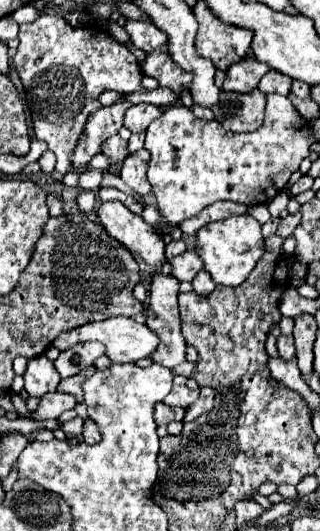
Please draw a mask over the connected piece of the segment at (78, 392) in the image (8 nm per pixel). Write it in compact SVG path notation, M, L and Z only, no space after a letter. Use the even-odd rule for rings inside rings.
M93 367L93 369L85 369L83 373L79 373L79 375L75 375L75 377L61 379L61 383L59 383L57 389L63 391L63 393L71 393L71 395L75 395L77 401L83 401L83 383L85 383L85 379L91 377L93 371L95 371L95 367Z

